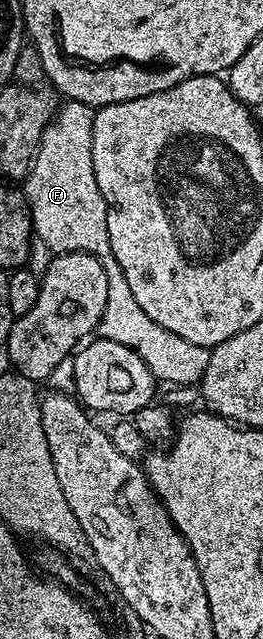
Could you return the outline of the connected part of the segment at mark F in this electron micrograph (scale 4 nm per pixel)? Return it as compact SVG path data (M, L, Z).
M67 99L45 127L35 160L21 185L31 213L34 236L43 240L52 254L88 253L105 267L109 295L99 320L99 337L137 351L156 382L163 384L164 381L178 387L198 386L205 375L205 367L209 367L211 350L189 343L189 339L181 339L181 335L173 335L173 331L165 331L161 323L153 323L153 319L141 311L117 259L111 254L107 204L101 195L101 187L97 187L97 175L93 175L94 118L92 106Z

